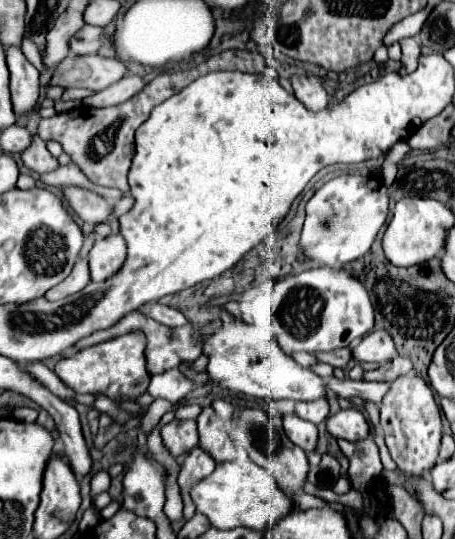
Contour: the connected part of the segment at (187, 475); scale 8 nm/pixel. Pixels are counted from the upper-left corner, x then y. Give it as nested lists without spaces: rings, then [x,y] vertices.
[[[196,446],[188,456],[186,456],[186,462],[182,464],[182,470],[178,474],[178,484],[180,484],[180,494],[182,494],[182,500],[184,500],[184,520],[190,520],[196,512],[190,496],[188,496],[188,490],[194,482],[198,482],[202,476],[208,476],[212,470],[214,470],[216,462],[214,458],[202,450],[200,446]]]

